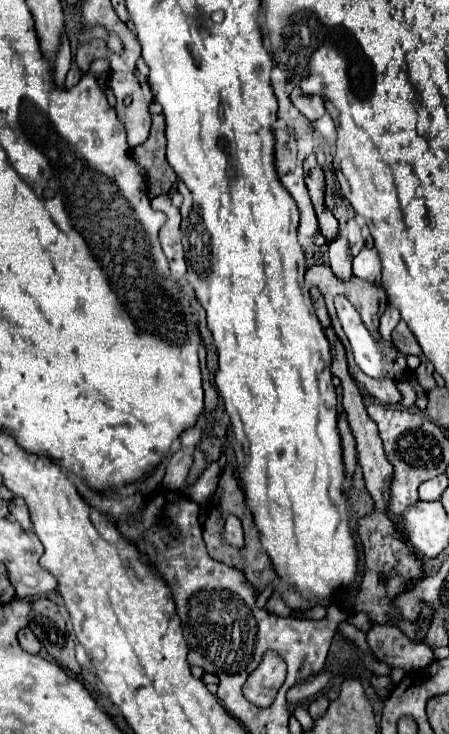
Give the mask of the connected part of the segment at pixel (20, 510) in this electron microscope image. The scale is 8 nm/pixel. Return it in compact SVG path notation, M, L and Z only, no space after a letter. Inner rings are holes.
M12 498L10 502L10 516L14 516L22 528L32 528L30 524L30 514L26 508L26 502L22 498Z

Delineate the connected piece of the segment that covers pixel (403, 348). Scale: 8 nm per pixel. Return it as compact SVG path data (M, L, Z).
M400 320L398 326L394 328L392 340L394 340L394 346L396 346L402 354L416 354L420 359L426 359L424 354L422 354L422 350L420 350L420 346L418 346L418 342L414 340L412 332L408 330L408 326L406 326L404 320Z

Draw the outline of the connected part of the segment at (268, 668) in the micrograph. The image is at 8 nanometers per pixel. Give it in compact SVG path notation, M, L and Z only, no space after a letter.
M266 652L266 660L258 666L244 684L244 696L256 706L270 706L278 688L286 678L286 664L274 652Z

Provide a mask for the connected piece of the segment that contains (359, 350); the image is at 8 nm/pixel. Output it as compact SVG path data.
M336 296L334 304L360 370L374 378L388 374L394 380L404 380L406 376L400 376L406 370L404 356L396 348L390 348L382 338L376 342L362 324L356 308L344 296Z

